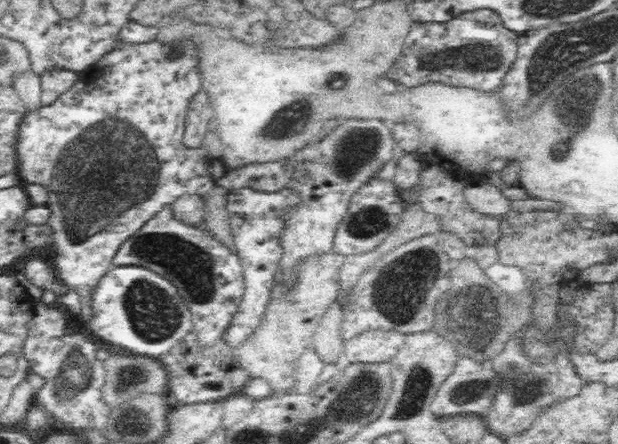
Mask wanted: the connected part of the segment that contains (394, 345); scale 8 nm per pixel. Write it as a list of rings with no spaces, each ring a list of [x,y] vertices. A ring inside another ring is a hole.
[[[393,329],[383,331],[366,331],[363,335],[357,333],[355,339],[347,341],[345,343],[345,355],[347,355],[346,364],[380,364],[380,363],[391,363],[396,354],[404,345],[405,335],[399,335],[399,332],[395,332]]]

